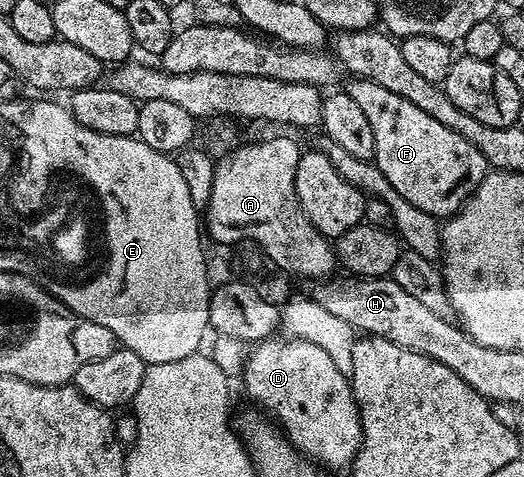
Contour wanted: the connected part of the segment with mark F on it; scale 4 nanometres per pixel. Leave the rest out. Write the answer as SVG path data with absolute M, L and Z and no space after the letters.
M358 77L346 81L347 95L361 105L361 113L365 113L369 126L373 128L373 161L381 173L389 177L389 185L393 185L409 205L425 209L425 213L440 221L456 215L489 173L487 159L481 149L465 141L461 133L453 133L453 129L429 117L429 113L417 109L417 105L405 101L405 97L397 97L397 93L385 89L385 85Z

